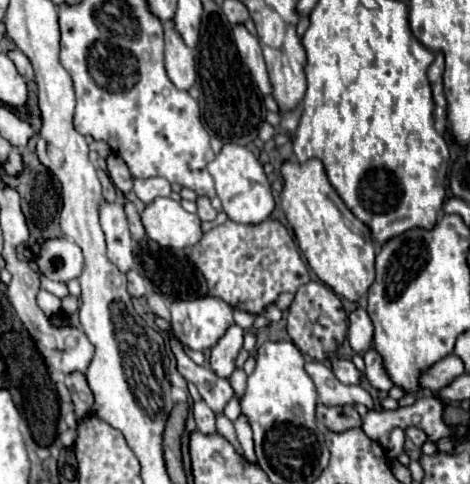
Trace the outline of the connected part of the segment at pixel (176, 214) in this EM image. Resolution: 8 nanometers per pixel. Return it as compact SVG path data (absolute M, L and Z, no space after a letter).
M156 197L140 213L146 235L160 247L184 249L200 241L200 219L180 207L170 197Z

